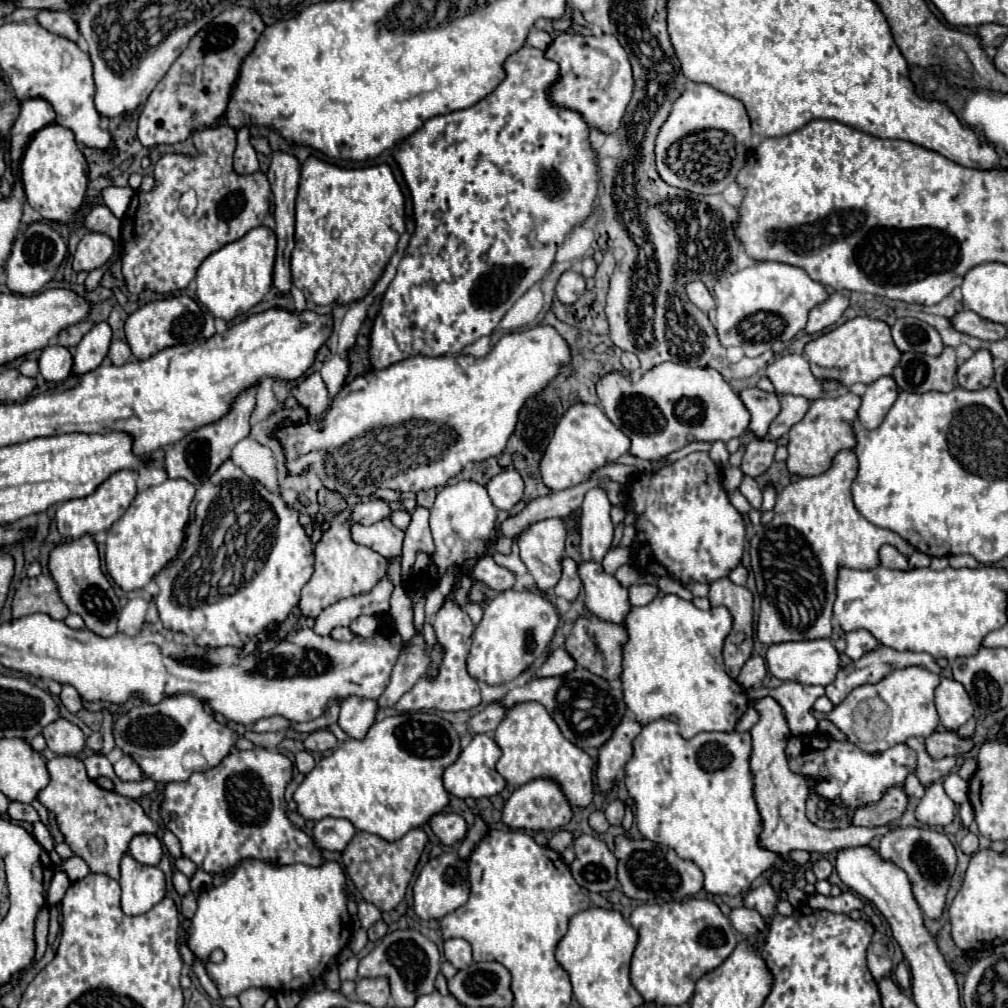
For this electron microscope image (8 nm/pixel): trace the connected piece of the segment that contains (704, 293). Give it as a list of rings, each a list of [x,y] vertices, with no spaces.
[[[701,281],[689,283],[687,285],[687,295],[689,295],[691,303],[695,303],[703,313],[709,313],[711,309],[715,309],[715,299],[711,297],[709,289]]]

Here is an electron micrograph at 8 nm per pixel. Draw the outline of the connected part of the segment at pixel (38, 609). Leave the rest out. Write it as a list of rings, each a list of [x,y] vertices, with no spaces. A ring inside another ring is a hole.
[[[39,575],[35,579],[25,577],[21,581],[13,597],[13,619],[31,613],[47,613],[53,619],[65,619],[69,615],[69,609],[63,605],[53,577]]]

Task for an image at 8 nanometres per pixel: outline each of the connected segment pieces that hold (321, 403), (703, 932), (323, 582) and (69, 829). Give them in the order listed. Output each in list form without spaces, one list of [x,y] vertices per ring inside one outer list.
[[[313,373],[307,379],[299,381],[297,387],[293,389],[293,397],[297,399],[299,405],[303,405],[307,409],[311,421],[319,421],[329,407],[327,387],[319,373]]]
[[[709,899],[639,905],[631,911],[629,923],[639,933],[631,961],[631,983],[645,1003],[659,1007],[687,1003],[693,997],[697,979],[719,967],[737,945],[731,921]]]
[[[351,507],[341,511],[329,521],[329,529],[323,533],[321,541],[315,545],[315,573],[311,581],[303,587],[299,609],[305,617],[317,617],[329,605],[359,595],[369,593],[385,575],[387,559],[375,553],[371,547],[351,541]]]
[[[73,755],[49,759],[47,769],[51,781],[39,793],[39,801],[47,807],[47,811],[55,815],[65,843],[91,867],[93,873],[103,873],[119,879],[119,861],[127,853],[131,839],[141,833],[155,833],[157,823],[145,815],[143,807],[137,801],[115,791],[107,791],[89,779],[83,761]]]

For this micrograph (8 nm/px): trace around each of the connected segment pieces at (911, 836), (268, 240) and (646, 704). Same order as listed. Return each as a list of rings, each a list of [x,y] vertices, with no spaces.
[[[897,827],[881,837],[879,843],[879,855],[885,861],[895,863],[899,869],[903,869],[911,881],[913,897],[917,905],[921,907],[923,915],[929,919],[939,919],[945,907],[945,895],[949,889],[949,883],[955,873],[955,847],[953,843],[943,835],[929,827]]]
[[[267,227],[251,229],[243,239],[233,241],[213,255],[209,255],[197,271],[197,299],[217,319],[231,321],[247,313],[257,305],[273,285],[273,263],[275,263],[275,233]]]
[[[665,595],[645,607],[633,607],[625,625],[629,641],[623,647],[623,695],[641,725],[661,717],[677,717],[685,739],[701,731],[735,729],[745,707],[749,707],[749,699],[745,701],[745,689],[741,695],[741,687],[723,667],[723,641],[733,627],[727,607],[701,611],[691,601]]]

